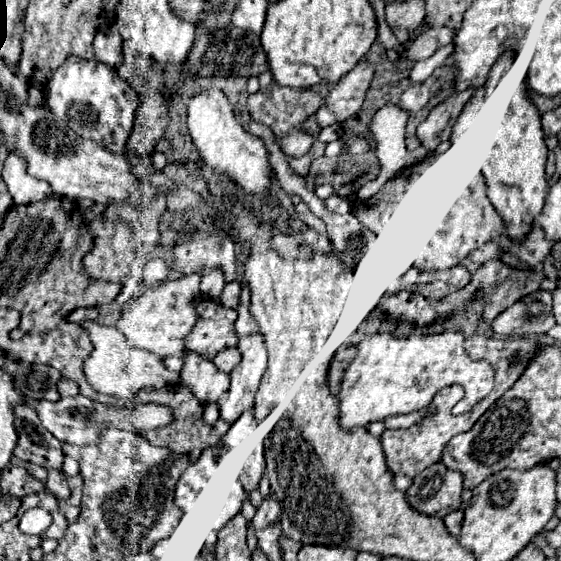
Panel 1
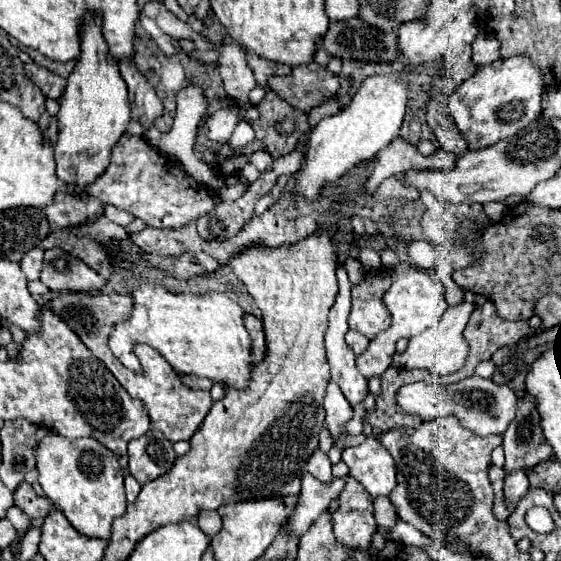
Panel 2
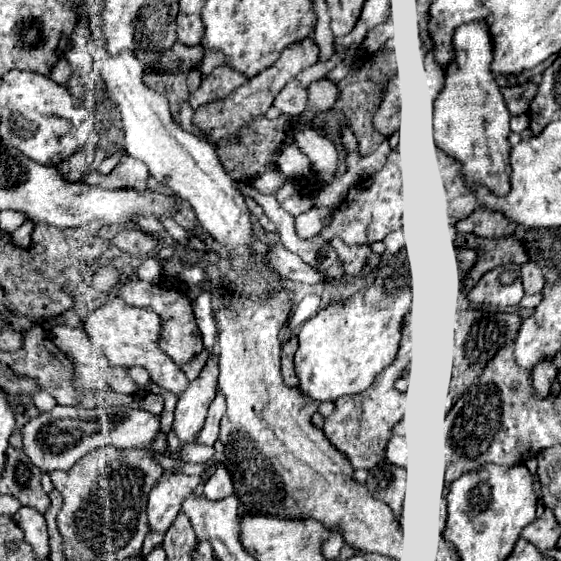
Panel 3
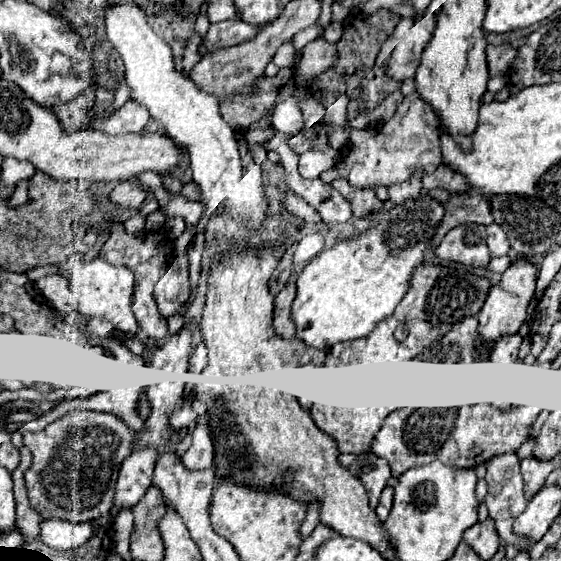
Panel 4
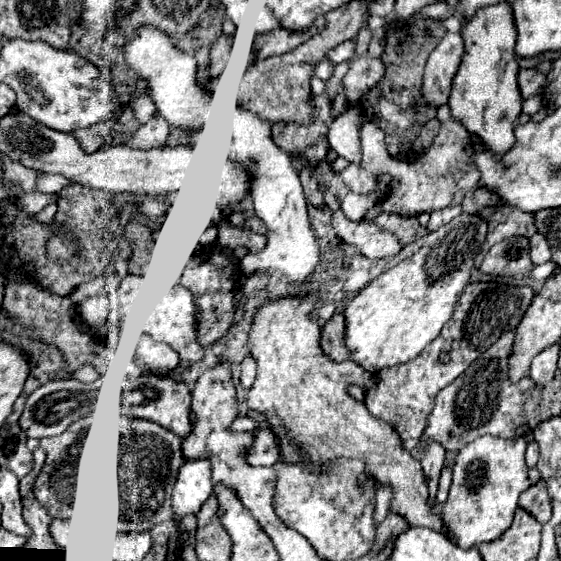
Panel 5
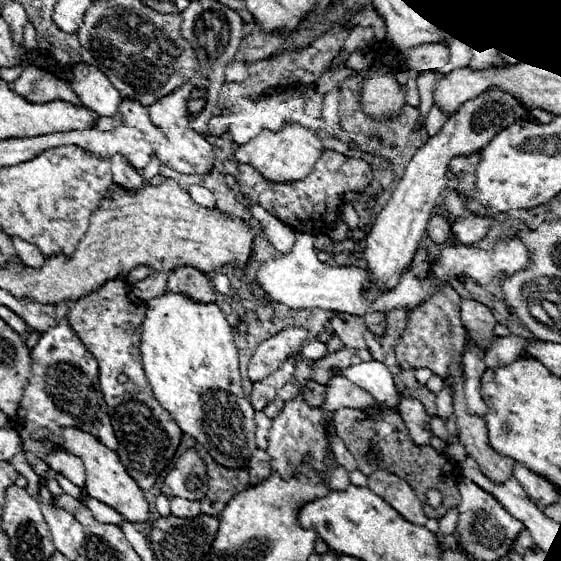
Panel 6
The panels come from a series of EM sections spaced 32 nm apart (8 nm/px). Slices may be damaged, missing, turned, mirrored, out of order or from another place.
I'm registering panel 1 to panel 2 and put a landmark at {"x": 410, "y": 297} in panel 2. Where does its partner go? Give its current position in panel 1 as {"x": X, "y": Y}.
{"x": 166, "y": 316}

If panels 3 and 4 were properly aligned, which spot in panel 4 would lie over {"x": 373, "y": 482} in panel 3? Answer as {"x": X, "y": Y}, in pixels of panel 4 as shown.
{"x": 354, "y": 468}

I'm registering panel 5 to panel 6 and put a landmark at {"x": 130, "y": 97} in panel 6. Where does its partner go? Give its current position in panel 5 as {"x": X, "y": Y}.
{"x": 177, "y": 456}

